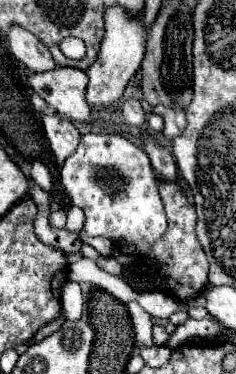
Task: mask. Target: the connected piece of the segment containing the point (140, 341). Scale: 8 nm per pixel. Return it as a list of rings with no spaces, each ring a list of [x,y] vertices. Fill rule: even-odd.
[[[129,301],[127,303],[129,313],[131,313],[131,321],[137,333],[137,347],[141,345],[153,345],[153,337],[151,337],[151,315],[137,305],[137,301]]]

